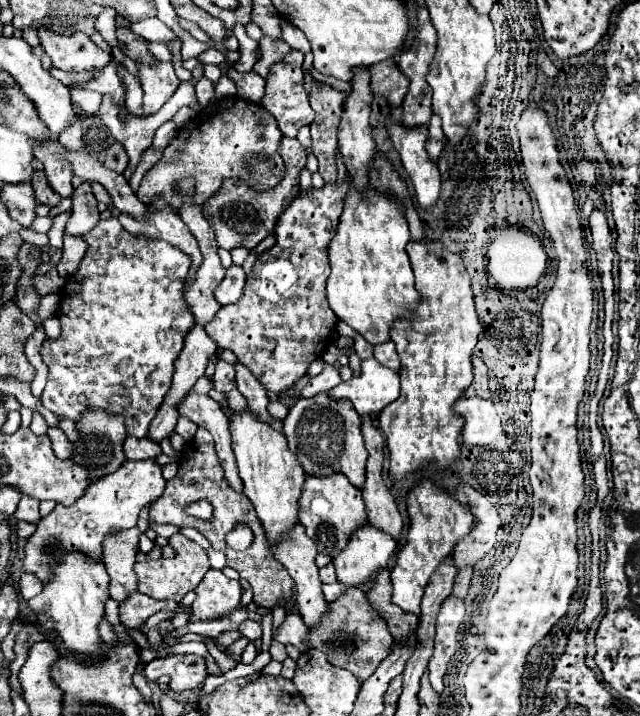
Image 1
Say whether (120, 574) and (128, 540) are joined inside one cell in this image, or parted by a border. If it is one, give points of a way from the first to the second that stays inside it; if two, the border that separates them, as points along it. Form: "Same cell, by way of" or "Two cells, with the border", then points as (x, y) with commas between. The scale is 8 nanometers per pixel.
Same cell, by way of (126, 557)

